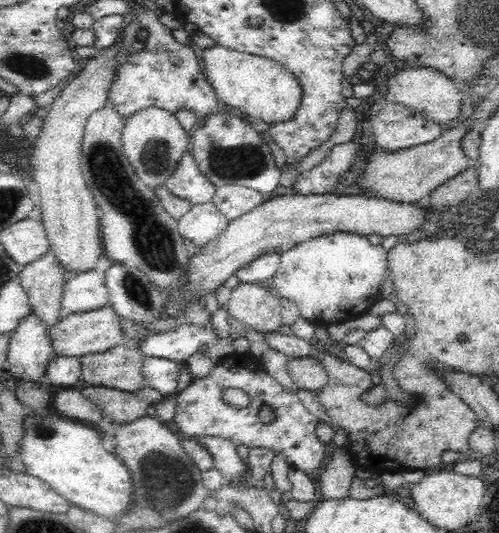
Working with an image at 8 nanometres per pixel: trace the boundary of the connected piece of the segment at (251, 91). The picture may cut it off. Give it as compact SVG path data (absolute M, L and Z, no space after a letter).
M221 46L203 49L200 61L204 63L207 81L224 101L225 108L263 126L292 119L301 100L301 85L280 63Z

